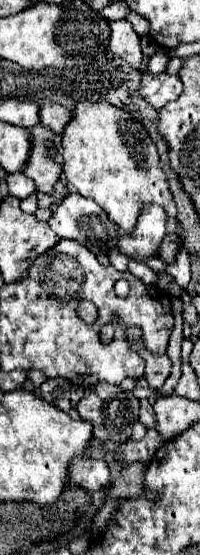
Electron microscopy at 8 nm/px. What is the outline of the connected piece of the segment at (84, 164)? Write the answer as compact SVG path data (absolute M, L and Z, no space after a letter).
M103 98L97 102L77 102L71 114L73 118L63 130L63 174L69 180L69 186L73 186L73 190L85 198L93 198L125 232L135 228L143 202L157 202L163 206L169 216L169 228L161 248L161 258L173 262L175 254L179 252L179 238L175 236L177 210L167 176L159 164L155 142L145 126L127 110L121 110Z

